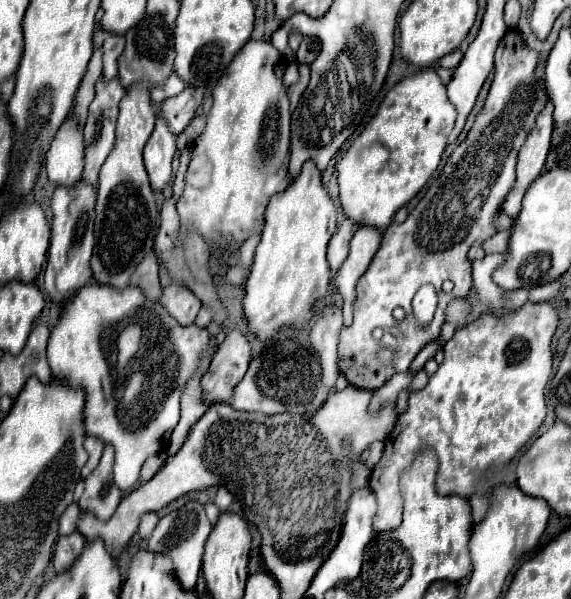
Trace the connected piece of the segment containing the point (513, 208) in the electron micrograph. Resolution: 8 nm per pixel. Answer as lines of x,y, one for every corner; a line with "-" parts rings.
546,104
542,114
536,120
536,126
528,134
528,140
524,142
520,154
518,154
518,164
516,164
516,184
508,198
502,204
502,210
516,220
520,214
520,202
528,186
542,174
544,162
548,156
550,148
550,136
552,136
552,106

